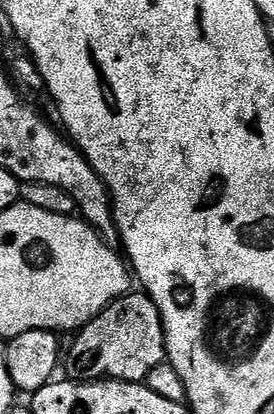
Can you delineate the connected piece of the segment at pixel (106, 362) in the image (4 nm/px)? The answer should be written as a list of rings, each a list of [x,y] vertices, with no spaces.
[[[144,292],[124,294],[102,314],[76,331],[74,338],[77,339],[67,346],[63,370],[69,373],[66,375],[70,379],[78,382],[96,382],[106,378],[118,382],[144,383],[151,368],[155,368],[167,358],[161,313]]]

